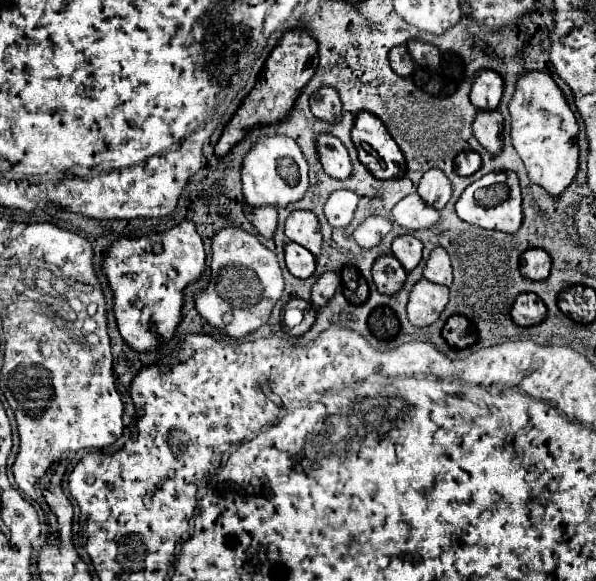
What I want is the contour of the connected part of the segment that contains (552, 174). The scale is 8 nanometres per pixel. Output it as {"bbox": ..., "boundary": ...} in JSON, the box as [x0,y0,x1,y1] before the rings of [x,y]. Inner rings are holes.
{"bbox":[509,71,577,195],"boundary":[[[529,71],[519,77],[515,95],[509,103],[511,113],[511,141],[519,153],[527,175],[533,183],[543,187],[549,195],[561,195],[563,189],[577,175],[577,119],[565,101],[563,91],[555,85],[551,75]]]}

